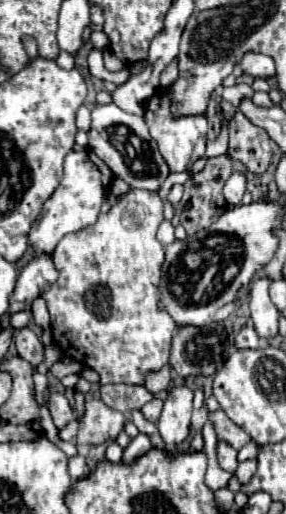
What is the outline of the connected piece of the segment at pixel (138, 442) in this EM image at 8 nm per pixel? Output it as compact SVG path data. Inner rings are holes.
M139 432L131 444L123 450L123 460L133 460L133 456L141 456L141 452L147 452L151 448L151 438L143 432Z

